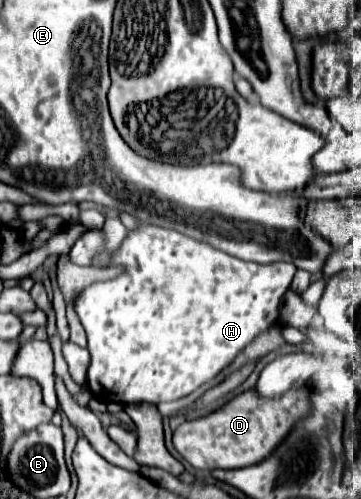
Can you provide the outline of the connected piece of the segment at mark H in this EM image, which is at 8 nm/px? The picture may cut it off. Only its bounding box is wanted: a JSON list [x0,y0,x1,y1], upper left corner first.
[73,222,297,404]

